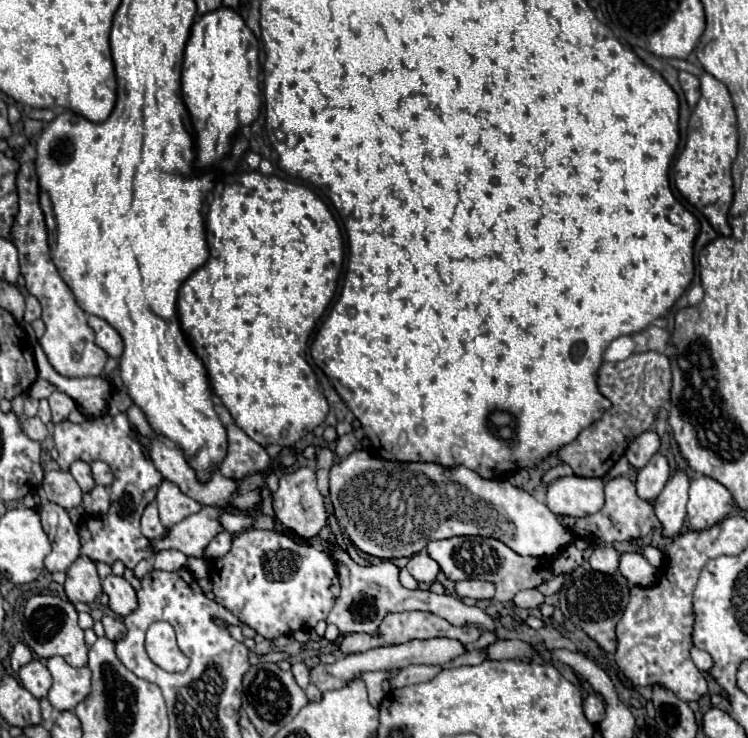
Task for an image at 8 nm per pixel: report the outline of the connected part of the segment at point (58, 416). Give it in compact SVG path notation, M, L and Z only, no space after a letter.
M60 390L52 392L50 398L48 398L48 402L50 402L52 422L54 422L54 424L66 420L68 414L70 414L70 410L76 406L76 402L72 402L72 398L68 398L68 394L64 394L64 392L60 392Z

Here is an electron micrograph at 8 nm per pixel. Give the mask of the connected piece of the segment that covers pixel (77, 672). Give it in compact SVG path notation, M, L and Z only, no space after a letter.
M52 656L46 660L46 666L52 674L52 688L48 692L48 700L56 710L74 710L90 690L90 670L88 666L74 668L66 664L64 658Z

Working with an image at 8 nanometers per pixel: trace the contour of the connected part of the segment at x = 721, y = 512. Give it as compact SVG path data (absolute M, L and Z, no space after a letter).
M700 476L690 482L688 522L694 530L704 530L722 522L732 514L732 510L732 494L714 478Z

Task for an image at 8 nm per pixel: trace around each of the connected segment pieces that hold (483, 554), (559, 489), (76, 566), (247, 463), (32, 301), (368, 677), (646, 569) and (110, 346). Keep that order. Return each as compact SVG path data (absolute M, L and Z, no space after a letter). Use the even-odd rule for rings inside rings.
M454 536L446 540L434 540L428 544L428 556L438 562L444 576L452 582L460 580L488 580L496 584L496 600L508 602L520 590L534 588L548 582L552 576L552 558L532 558L520 556L496 538L482 536Z
M568 476L548 486L548 508L558 516L584 518L604 506L604 482L600 478Z
M78 556L76 562L66 570L64 590L70 602L92 602L102 592L102 582L98 578L96 564L86 558Z
M234 422L228 424L228 454L220 462L218 470L226 478L240 480L250 472L264 472L270 464L270 456L264 446L248 438Z
M26 296L26 314L24 320L30 324L40 318L40 302L34 296Z
M368 672L368 674L362 674L362 680L366 682L366 686L368 686L368 696L370 696L370 704L372 706L380 706L380 702L382 702L382 698L386 696L384 692L382 692L382 682L386 680L386 678L390 678L390 674L388 672Z
M638 552L620 554L620 572L632 586L650 586L658 574L658 570Z
M88 316L88 324L96 332L96 344L110 356L110 358L120 358L124 352L124 344L120 334L102 318L98 316Z

